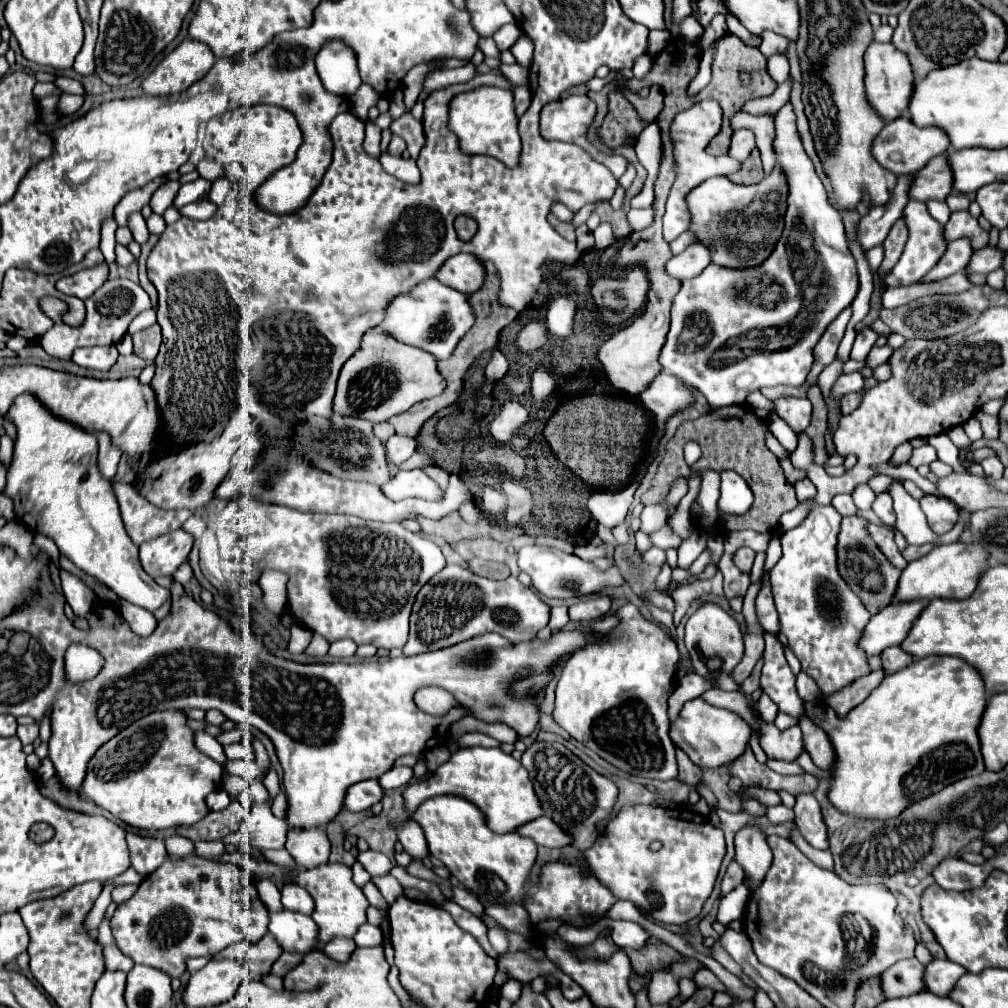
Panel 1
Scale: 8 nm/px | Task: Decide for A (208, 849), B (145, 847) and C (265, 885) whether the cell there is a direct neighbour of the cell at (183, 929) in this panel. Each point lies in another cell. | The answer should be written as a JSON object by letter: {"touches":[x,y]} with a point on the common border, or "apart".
{"A":{"touches":[202,857]},"B":{"touches":[155,870]},"C":{"touches":[261,900]}}

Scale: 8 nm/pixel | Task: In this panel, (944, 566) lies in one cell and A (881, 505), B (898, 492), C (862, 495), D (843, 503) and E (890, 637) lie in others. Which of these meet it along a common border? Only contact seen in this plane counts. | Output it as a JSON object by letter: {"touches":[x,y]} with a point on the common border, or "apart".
{"A":"apart","B":{"touches":[946,543]},"C":"apart","D":"apart","E":{"touches":[910,601]}}

